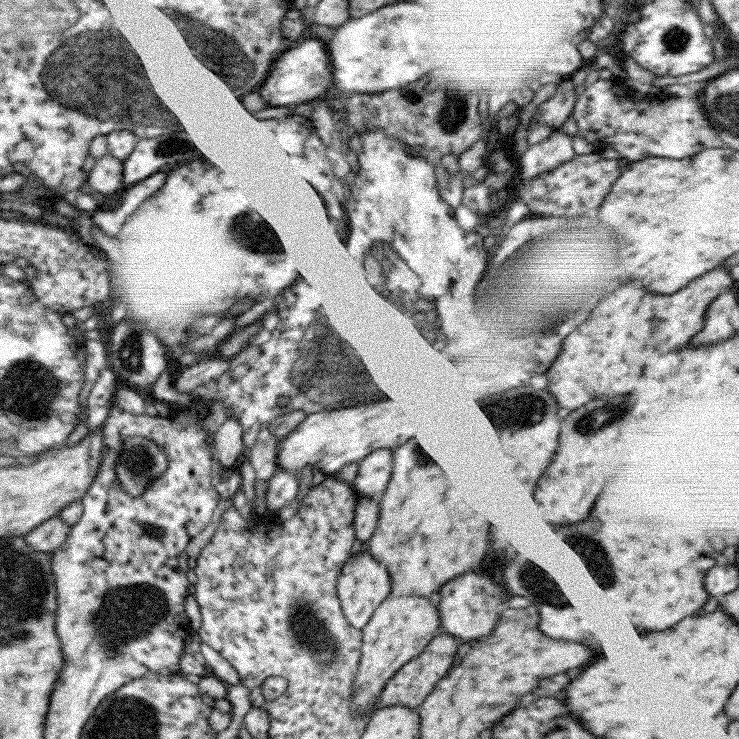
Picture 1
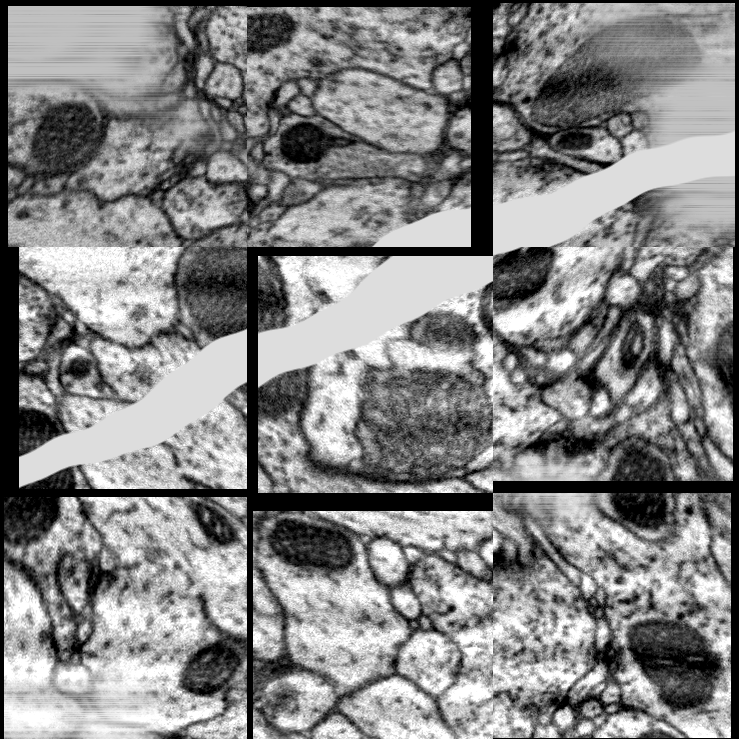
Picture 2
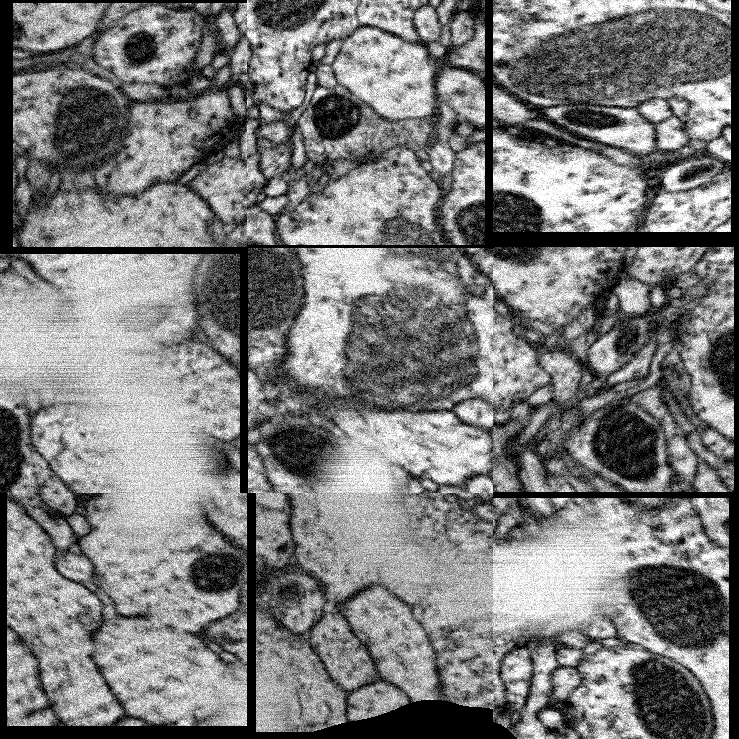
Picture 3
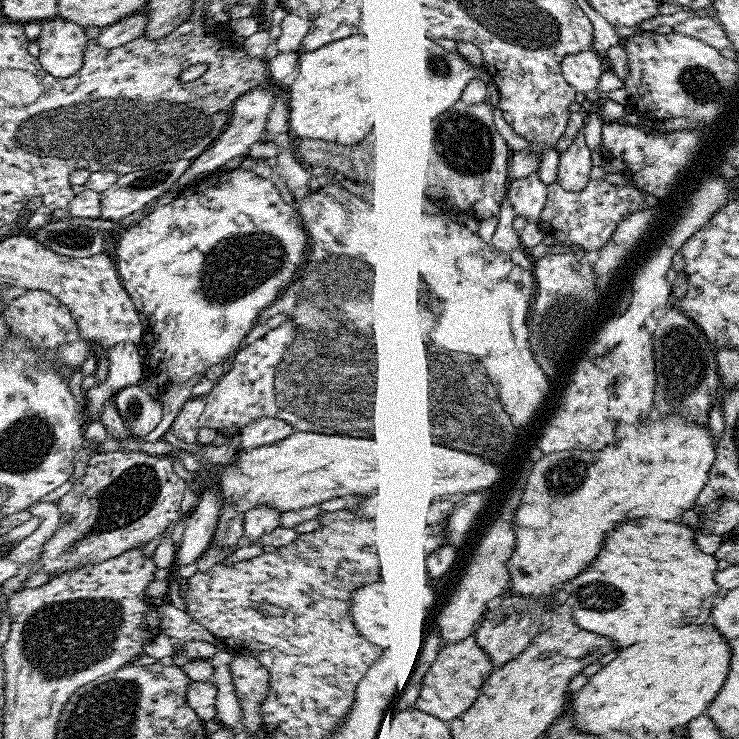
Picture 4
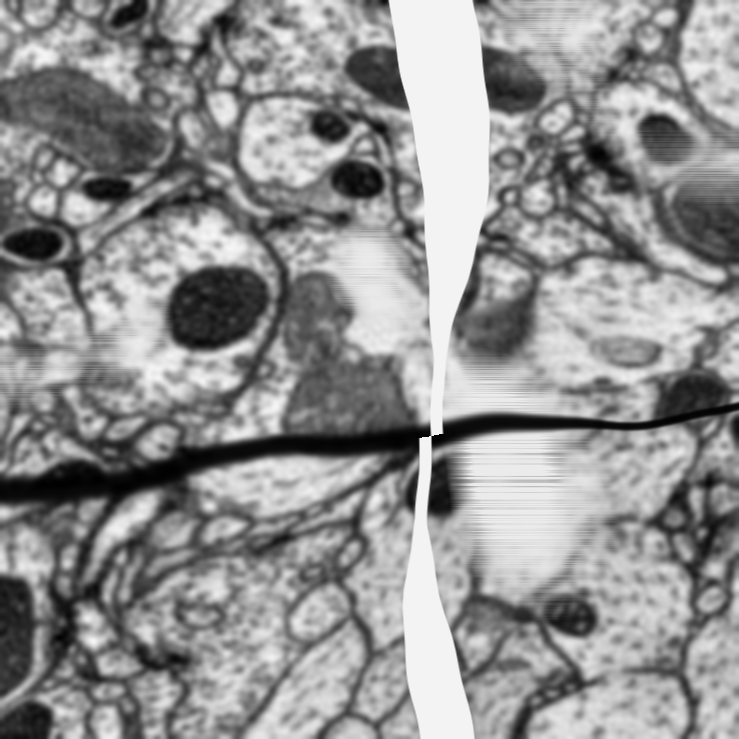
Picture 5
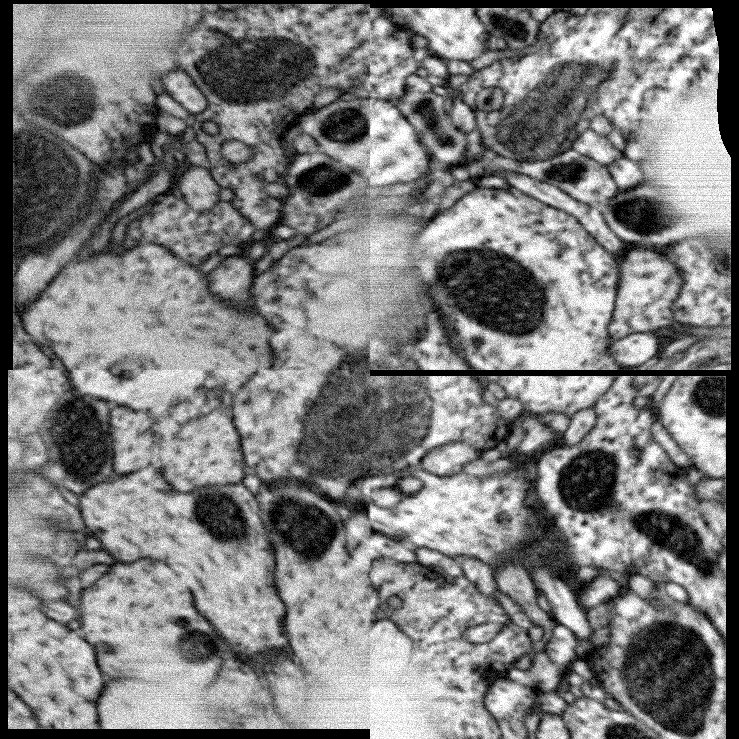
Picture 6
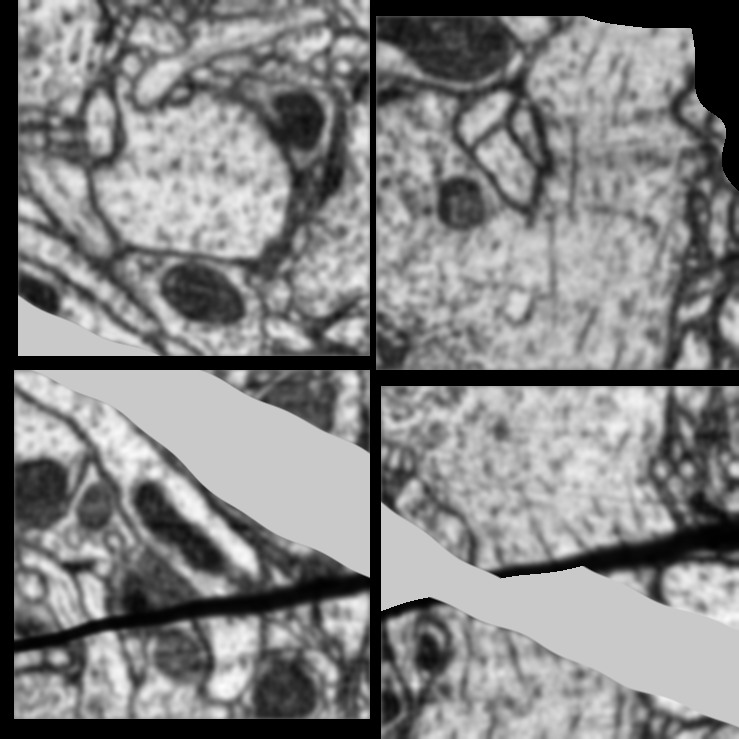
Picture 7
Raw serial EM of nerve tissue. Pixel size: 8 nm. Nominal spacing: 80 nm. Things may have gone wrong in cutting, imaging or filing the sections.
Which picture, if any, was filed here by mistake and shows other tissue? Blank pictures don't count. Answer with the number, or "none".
7

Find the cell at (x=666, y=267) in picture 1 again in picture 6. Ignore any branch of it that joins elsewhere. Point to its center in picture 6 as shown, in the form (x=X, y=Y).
(x=200, y=350)

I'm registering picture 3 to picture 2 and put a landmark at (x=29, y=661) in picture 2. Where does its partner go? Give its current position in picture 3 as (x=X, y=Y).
(x=31, y=553)

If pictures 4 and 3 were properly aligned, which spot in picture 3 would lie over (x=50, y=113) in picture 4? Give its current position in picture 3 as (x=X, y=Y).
(x=702, y=21)

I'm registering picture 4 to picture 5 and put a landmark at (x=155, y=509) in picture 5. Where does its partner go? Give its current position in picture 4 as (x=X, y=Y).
(x=204, y=538)

